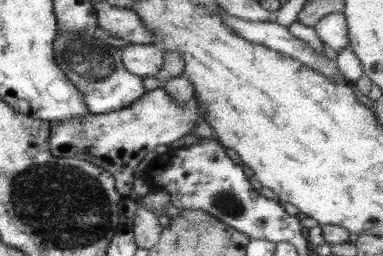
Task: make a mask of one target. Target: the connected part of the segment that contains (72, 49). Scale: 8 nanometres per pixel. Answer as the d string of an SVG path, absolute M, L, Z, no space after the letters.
M94 28L80 34L58 34L54 40L54 59L66 77L80 89L91 114L106 114L129 108L147 94L143 78L128 72L122 64L122 51L94 36Z

